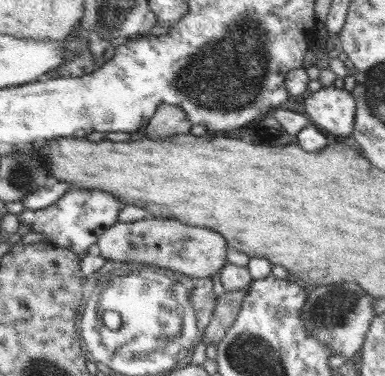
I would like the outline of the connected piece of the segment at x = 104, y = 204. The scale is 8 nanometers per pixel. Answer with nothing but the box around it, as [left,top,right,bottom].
[19,190,125,256]

